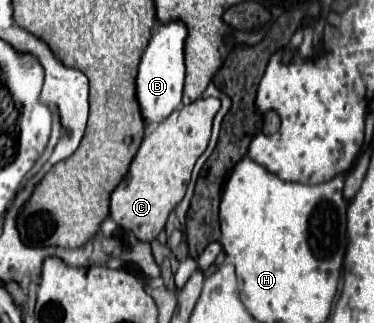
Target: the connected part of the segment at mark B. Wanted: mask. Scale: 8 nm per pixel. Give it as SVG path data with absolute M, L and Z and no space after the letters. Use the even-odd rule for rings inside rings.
M181 20L159 24L149 46L141 56L139 74L137 74L137 100L141 104L141 114L145 124L161 122L181 102L183 78L185 78L185 40L187 40L187 26Z

